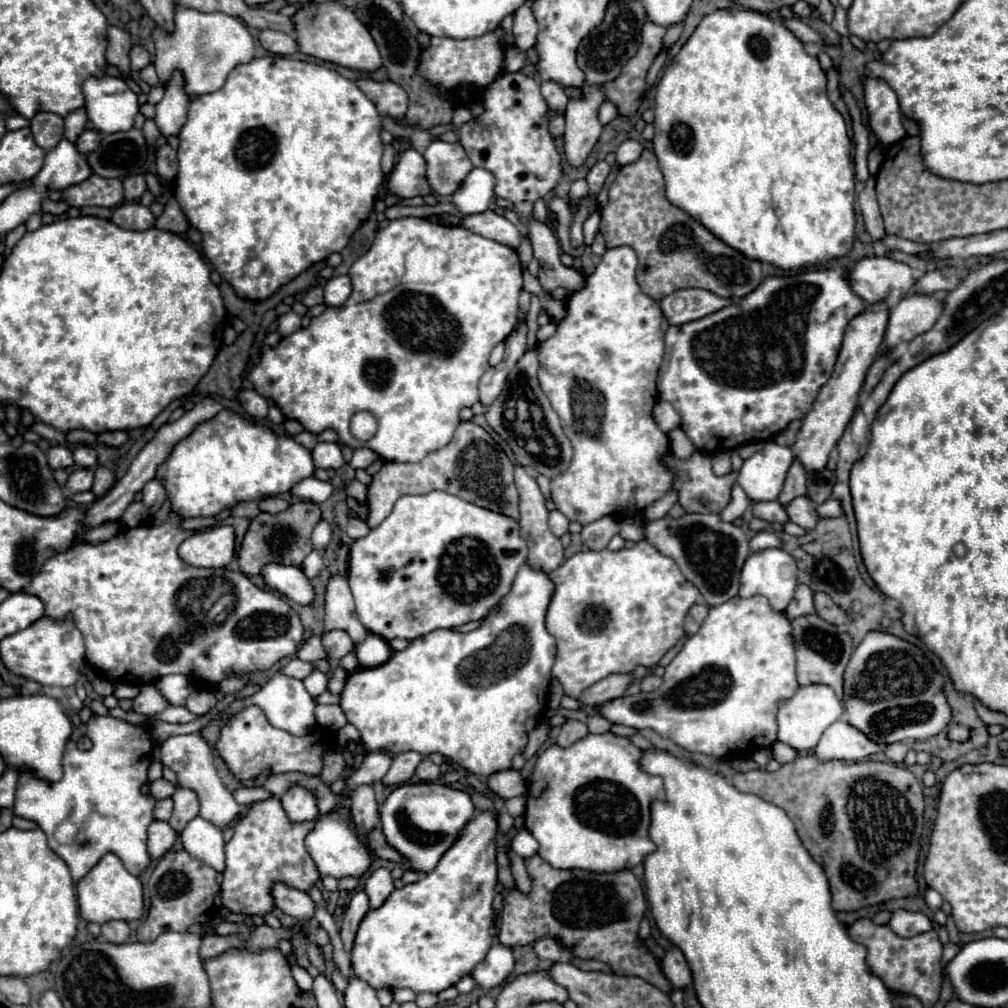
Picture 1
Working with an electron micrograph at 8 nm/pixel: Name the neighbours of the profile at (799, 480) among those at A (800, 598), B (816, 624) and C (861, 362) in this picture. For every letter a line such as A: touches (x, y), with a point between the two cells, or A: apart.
A: apart
B: apart
C: touches (802, 464)

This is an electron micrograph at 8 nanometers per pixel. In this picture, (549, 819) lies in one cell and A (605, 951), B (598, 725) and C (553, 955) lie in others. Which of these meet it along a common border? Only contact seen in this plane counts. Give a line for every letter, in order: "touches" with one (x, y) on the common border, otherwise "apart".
A: touches (578, 868)
B: touches (599, 733)
C: apart

